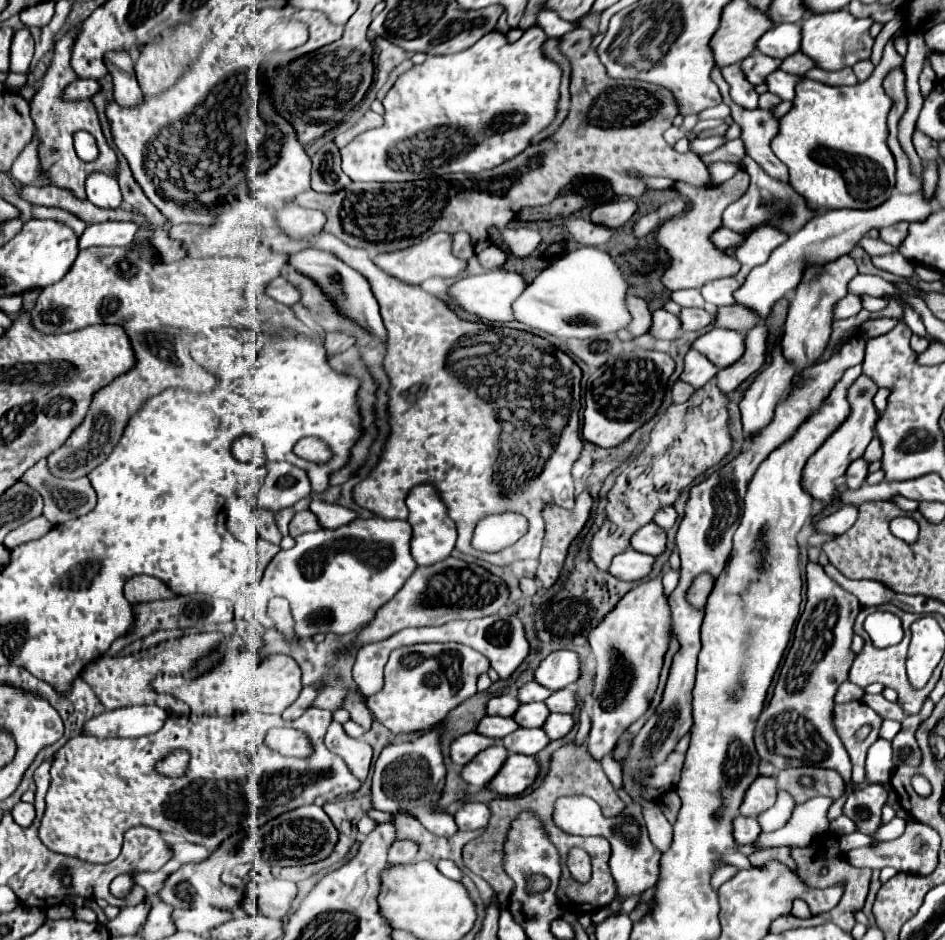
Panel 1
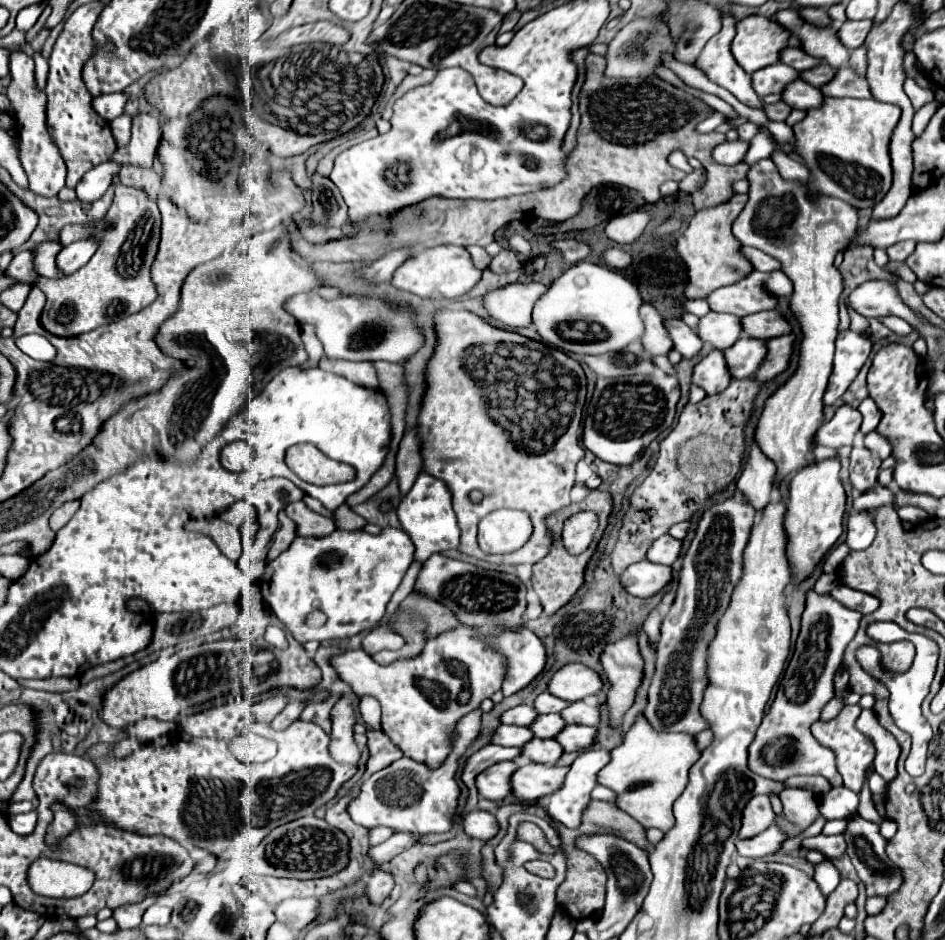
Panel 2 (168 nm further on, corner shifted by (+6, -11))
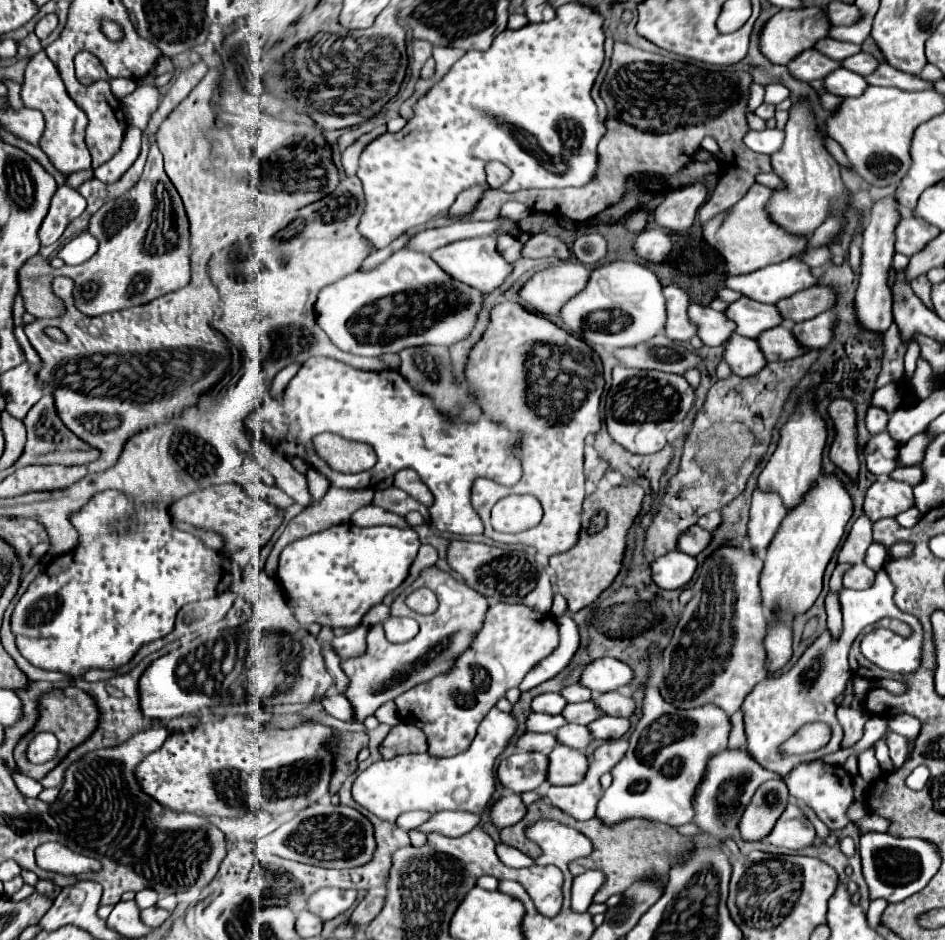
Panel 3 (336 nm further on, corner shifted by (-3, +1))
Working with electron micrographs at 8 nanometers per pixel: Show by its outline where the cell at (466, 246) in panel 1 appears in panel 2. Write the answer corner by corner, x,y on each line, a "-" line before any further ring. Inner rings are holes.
469,247
467,251
469,251
469,253
473,253
473,259
475,259
473,263
475,263
475,267
477,267
477,269
481,269
481,271
483,271
483,269
487,269
487,267
489,267
489,263
491,263
491,255
489,255
483,247

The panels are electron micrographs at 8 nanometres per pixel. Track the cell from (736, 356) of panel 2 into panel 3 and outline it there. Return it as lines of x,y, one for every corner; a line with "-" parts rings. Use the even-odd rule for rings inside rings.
778,325
770,331
762,331
762,335
758,335
758,347
762,347
762,353
766,355
768,363
788,361
806,353
806,349
802,349
794,339
792,331
786,329
784,325

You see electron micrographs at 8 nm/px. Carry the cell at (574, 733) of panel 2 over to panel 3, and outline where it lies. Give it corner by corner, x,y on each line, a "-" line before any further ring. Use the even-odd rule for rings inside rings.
602,715
594,723
588,723
588,731
594,739
618,739
628,731
628,727
630,727
628,719
610,715

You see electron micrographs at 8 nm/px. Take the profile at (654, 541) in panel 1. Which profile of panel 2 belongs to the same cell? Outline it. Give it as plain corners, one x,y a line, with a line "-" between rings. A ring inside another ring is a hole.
663,535
653,543
653,547
649,547
647,559
661,565
673,565
681,553
681,545
683,543
679,539
673,539
671,535

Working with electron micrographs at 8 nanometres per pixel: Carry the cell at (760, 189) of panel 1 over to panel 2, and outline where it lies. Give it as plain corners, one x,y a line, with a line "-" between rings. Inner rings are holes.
763,159
755,163
747,175
751,189
749,189
749,201
741,215
733,223
733,233
743,245
757,247
765,251
767,255
773,255
783,263
785,275
793,281
793,295
791,295
791,309
795,311
801,329
803,329
803,341
801,341
801,353
799,353
799,369
795,375
781,385
765,403
765,409
761,413
759,425
757,425
757,445
761,453
771,459
777,467
775,485
789,479
795,471
815,463
815,433
823,421
823,395
827,389
827,379
833,369
833,349
835,349
835,337
837,337
837,325
839,325
839,297
843,293
843,279
839,269
833,265
833,259
839,251
845,251
847,245
853,239
853,233
857,229
857,209
849,203
843,203
841,199
829,197
829,195
809,195
809,187
801,181
787,181
779,175
777,165
771,159

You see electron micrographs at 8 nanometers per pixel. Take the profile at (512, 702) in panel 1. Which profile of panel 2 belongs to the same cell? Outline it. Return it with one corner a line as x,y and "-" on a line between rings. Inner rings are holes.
519,705
519,707
513,707
509,711
503,713
501,717
501,723
513,723
513,725
529,725
537,719
537,711
535,707
531,705

